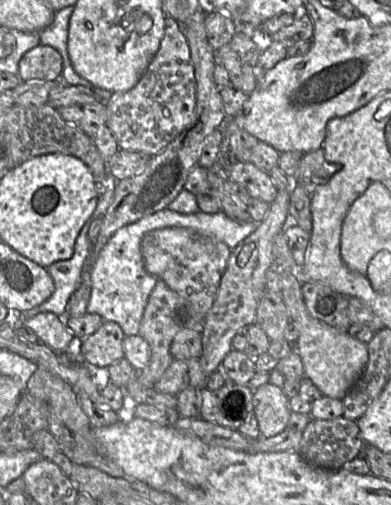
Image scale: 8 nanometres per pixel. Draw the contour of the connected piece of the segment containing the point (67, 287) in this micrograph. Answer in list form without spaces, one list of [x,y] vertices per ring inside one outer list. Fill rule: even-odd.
[[[90,226],[82,227],[75,242],[73,256],[69,260],[57,261],[47,267],[47,271],[53,279],[55,290],[53,294],[39,306],[27,311],[21,311],[19,321],[22,326],[24,326],[25,320],[42,312],[51,312],[65,323],[67,303],[81,282],[81,272],[89,256],[89,228]]]

